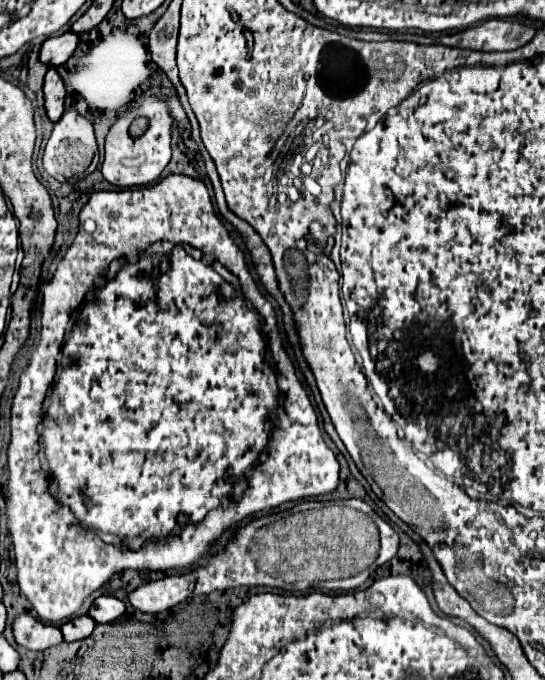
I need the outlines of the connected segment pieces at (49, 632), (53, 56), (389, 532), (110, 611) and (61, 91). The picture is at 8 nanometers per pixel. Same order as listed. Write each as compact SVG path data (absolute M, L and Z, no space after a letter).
M20 614L14 620L12 628L14 628L16 642L20 646L24 646L28 650L36 650L36 652L52 648L64 640L60 628L50 626L50 624L42 624L40 620L36 620L30 614Z
M74 32L48 38L40 48L40 62L50 66L62 66L74 54L78 44L80 44L80 38Z
M372 514L372 518L374 518L374 522L378 524L378 530L380 530L380 542L382 542L380 558L378 558L376 566L382 566L382 564L390 562L390 560L396 556L396 552L398 552L398 548L400 548L400 540L398 540L396 530L394 530L388 522L384 522L384 520L382 520L380 516L376 516L376 514Z
M100 596L94 600L94 608L90 608L90 616L98 622L98 624L104 624L104 622L114 622L118 620L122 614L124 614L124 602L114 598L114 596Z
M50 68L46 78L44 78L44 106L48 112L48 118L52 122L58 122L62 112L64 112L64 98L66 98L66 88L64 82L60 78L60 74L56 72L56 68Z

